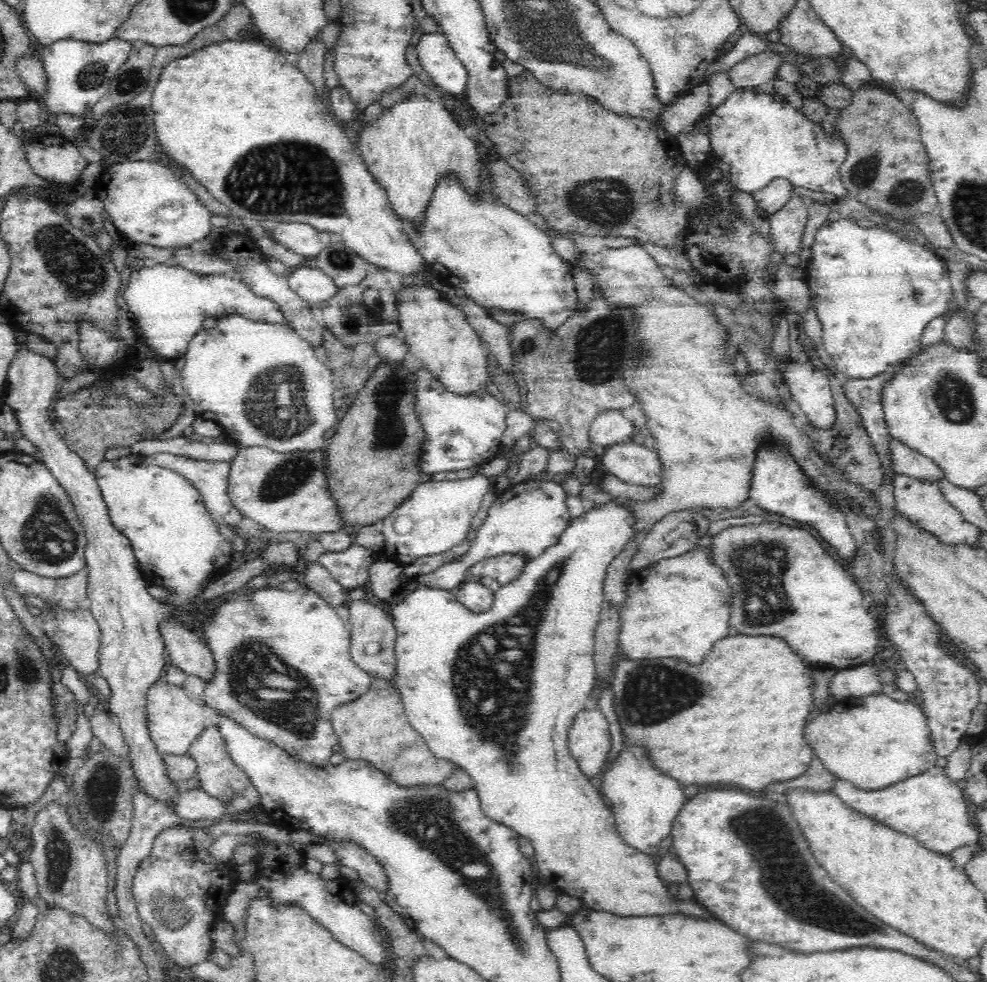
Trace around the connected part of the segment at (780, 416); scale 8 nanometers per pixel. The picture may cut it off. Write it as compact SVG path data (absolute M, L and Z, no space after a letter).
M642 244L616 249L605 247L596 255L585 253L584 262L580 265L582 269L596 273L596 286L604 297L614 304L626 304L636 312L640 328L638 338L644 342L648 352L640 366L624 375L624 382L644 405L647 425L655 437L655 449L663 470L661 495L650 502L628 500L636 519L638 536L607 568L603 588L605 602L620 614L627 599L630 574L627 568L652 527L668 513L688 510L692 506L730 511L740 508L749 498L756 448L768 442L769 437L775 444L787 446L813 484L836 504L844 498L855 498L865 506L865 512L873 516L876 530L886 524L880 518L882 508L876 505L870 493L864 493L860 487L846 481L832 463L828 464L827 473L824 473L810 461L808 448L813 447L811 440L794 426L784 405L770 405L757 400L742 390L738 378L730 376L734 370L742 376L752 373L752 370L744 357L733 363L724 361L724 342L729 330L726 314L715 311L702 298L690 298L674 286L675 282L665 279L657 265Z

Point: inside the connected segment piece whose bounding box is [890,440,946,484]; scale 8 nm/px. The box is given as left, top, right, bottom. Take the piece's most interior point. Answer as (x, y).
(907, 462)

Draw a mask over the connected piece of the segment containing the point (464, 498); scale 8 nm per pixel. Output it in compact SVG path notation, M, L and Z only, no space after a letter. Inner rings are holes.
M475 474L471 479L420 483L386 518L382 519L386 545L383 555L401 565L413 563L418 558L442 554L467 540L470 524L478 512L484 495L489 491L493 478ZM407 516L413 522L408 533L399 534L394 529L394 520Z

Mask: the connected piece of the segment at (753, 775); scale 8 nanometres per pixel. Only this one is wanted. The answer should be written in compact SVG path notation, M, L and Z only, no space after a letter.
M730 633L726 638L719 640L710 651L710 654L704 658L702 664L692 666L680 658L656 658L656 660L618 660L620 664L615 665L614 674L612 674L611 688L614 691L614 708L623 730L623 736L630 744L636 744L636 747L646 747L650 759L654 761L656 769L662 773L680 780L682 784L702 784L708 786L734 786L736 789L761 793L771 782L780 782L795 779L808 771L810 762L814 760L814 750L805 736L805 726L808 724L806 718L810 712L814 711L814 680L812 680L812 666L806 666L806 662L792 652L792 648L787 644L784 638L776 638L769 634L751 634Z

